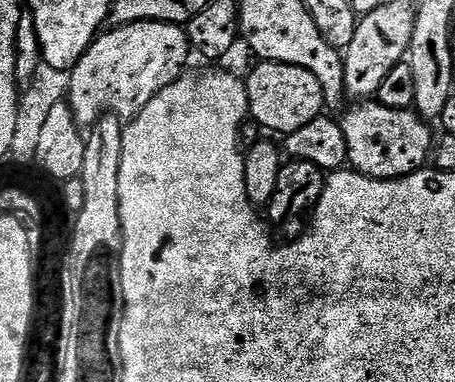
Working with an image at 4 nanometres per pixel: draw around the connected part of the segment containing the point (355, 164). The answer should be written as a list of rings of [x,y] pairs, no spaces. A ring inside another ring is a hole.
[[[360,101],[338,122],[342,133],[346,133],[346,149],[351,170],[372,179],[400,179],[421,170],[429,162],[434,151],[434,137],[427,122],[415,110],[399,111],[386,109],[386,105],[375,101]]]

